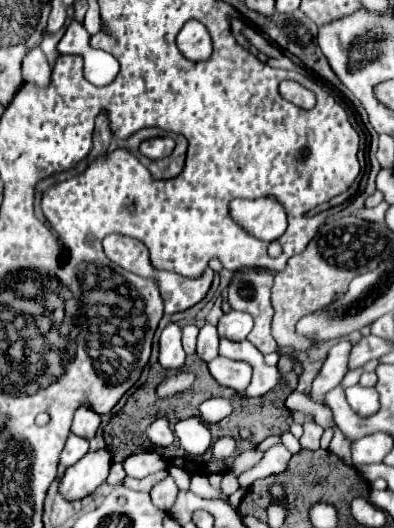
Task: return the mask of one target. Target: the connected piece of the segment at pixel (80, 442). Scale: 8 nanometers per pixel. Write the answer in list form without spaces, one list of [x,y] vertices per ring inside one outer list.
[[[70,434],[70,438],[68,438],[68,442],[66,442],[66,448],[64,448],[64,452],[62,452],[62,458],[60,458],[60,462],[66,466],[66,468],[70,468],[72,464],[76,464],[82,456],[86,456],[88,454],[88,440],[86,438],[80,438],[80,436],[76,436],[76,434]]]

